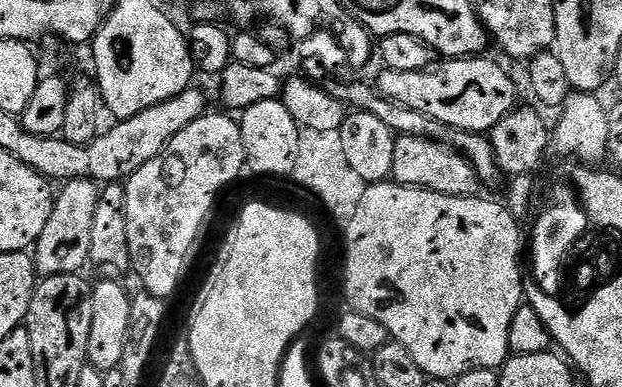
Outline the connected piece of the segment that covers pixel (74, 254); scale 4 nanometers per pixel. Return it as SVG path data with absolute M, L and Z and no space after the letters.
M76 178L64 183L60 189L53 200L51 220L47 220L43 236L39 236L37 245L31 250L36 273L41 276L81 274L84 266L90 265L91 227L95 221L95 204L99 204L101 195L98 183Z

